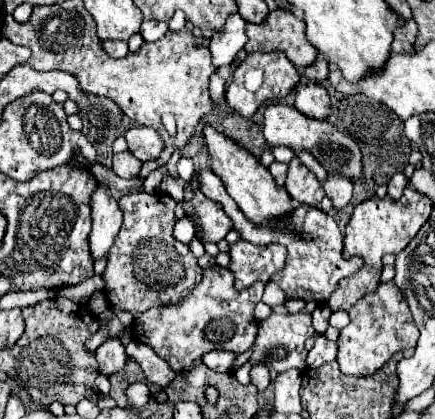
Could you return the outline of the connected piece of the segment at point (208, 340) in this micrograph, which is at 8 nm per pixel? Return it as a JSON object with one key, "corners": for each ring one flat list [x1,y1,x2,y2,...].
{"corners":[[206,268,202,282,180,304,158,306,140,314,134,320,134,338,148,344,170,364,174,372,186,372,204,352,228,350,242,354,254,344,256,338,254,306,260,302,262,290,264,284,254,282,250,288,236,292,232,272,228,272,228,268]]}

